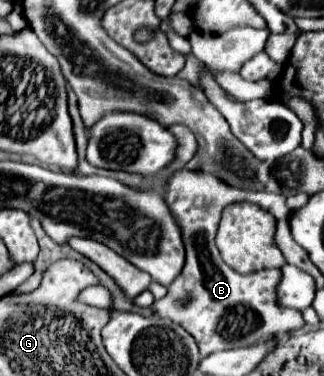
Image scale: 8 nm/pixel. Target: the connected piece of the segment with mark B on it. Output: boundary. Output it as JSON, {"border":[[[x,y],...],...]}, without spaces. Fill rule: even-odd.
{"border":[[[181,169],[167,181],[163,199],[183,231],[187,261],[181,275],[169,287],[169,293],[155,301],[153,309],[155,315],[183,325],[197,341],[201,357],[207,357],[215,351],[253,345],[263,337],[287,333],[305,325],[301,311],[279,305],[277,285],[281,281],[281,269],[263,269],[249,275],[239,275],[223,263],[219,249],[215,247],[215,233],[219,227],[221,211],[227,205],[237,201],[251,201],[267,209],[277,219],[287,219],[291,213],[285,203],[287,197],[269,191],[243,191],[229,187],[213,175]]]}

